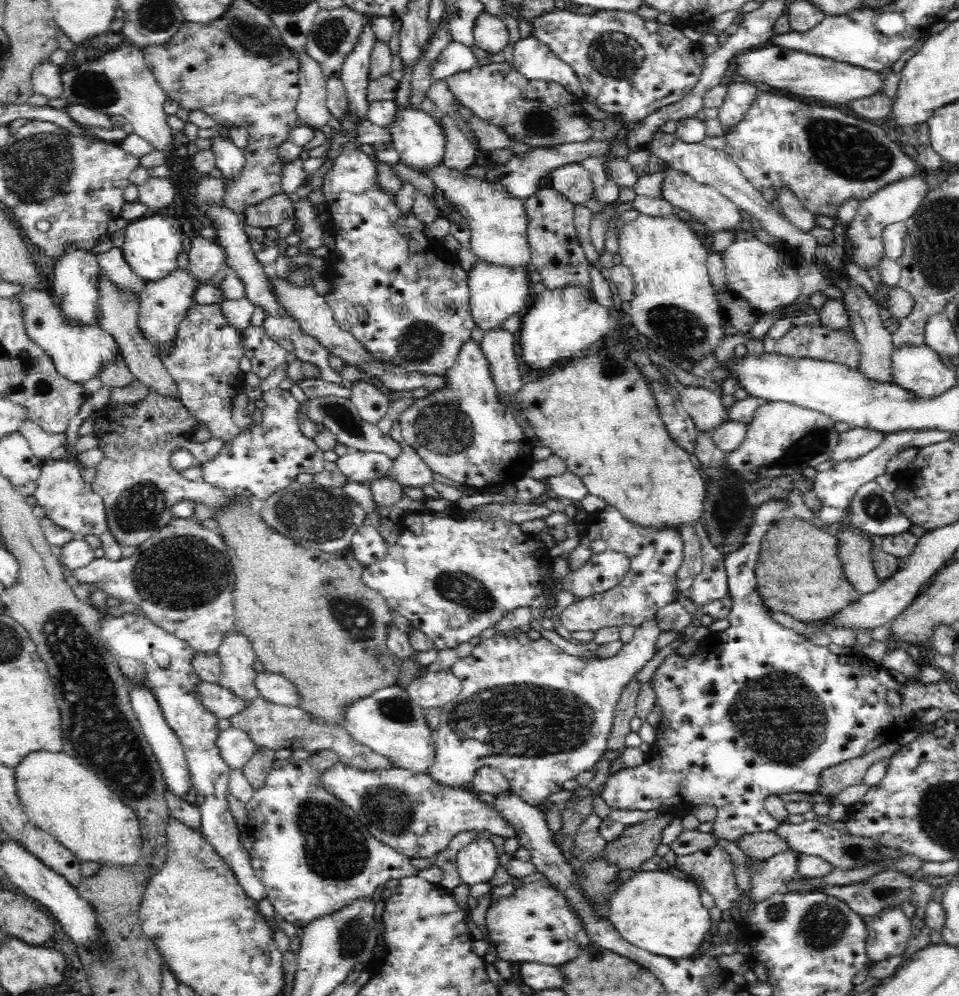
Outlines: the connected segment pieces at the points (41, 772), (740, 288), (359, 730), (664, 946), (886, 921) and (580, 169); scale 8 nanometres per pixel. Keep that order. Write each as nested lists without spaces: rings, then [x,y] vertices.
[[[38,751],[15,766],[16,788],[25,813],[34,824],[56,837],[81,861],[103,865],[134,865],[139,860],[142,837],[138,815],[118,796],[64,752]]]
[[[742,230],[735,232],[734,242],[722,251],[725,265],[727,288],[736,296],[742,297],[758,314],[772,313],[798,298],[801,293],[801,280],[797,270],[786,264],[786,251],[774,249],[758,238],[742,238]]]
[[[398,684],[381,687],[371,695],[364,695],[346,703],[343,708],[343,720],[344,727],[348,729],[353,740],[385,757],[395,764],[396,768],[420,774],[433,762],[435,732],[426,723],[424,709]]]
[[[635,871],[615,890],[611,898],[608,918],[616,930],[629,944],[648,950],[650,954],[658,954],[668,958],[690,958],[698,955],[708,930],[712,928],[710,909],[705,908],[700,901],[700,889],[695,882],[680,879],[664,871]]]
[[[900,906],[882,910],[876,916],[862,916],[868,929],[867,956],[873,964],[903,955],[912,936],[912,923]]]
[[[581,163],[564,164],[548,175],[550,175],[551,187],[574,204],[585,205],[586,200],[595,198],[590,171],[587,171]]]

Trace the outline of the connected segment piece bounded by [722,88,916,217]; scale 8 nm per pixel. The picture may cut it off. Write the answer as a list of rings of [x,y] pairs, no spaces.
[[[762,88],[750,104],[749,110],[742,116],[742,120],[736,126],[723,131],[722,138],[728,160],[736,164],[745,180],[758,189],[758,192],[775,186],[777,202],[780,190],[788,187],[789,192],[794,193],[804,208],[811,213],[834,217],[837,216],[838,208],[844,200],[864,200],[886,185],[914,176],[916,160],[906,156],[901,146],[894,144],[886,136],[884,129],[864,119],[848,116],[836,108],[814,104],[810,106]]]

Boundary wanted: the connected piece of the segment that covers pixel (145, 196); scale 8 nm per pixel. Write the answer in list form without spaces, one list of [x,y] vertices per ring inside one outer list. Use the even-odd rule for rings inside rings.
[[[148,177],[137,189],[137,200],[146,204],[148,210],[170,206],[179,193],[179,189],[166,177]]]

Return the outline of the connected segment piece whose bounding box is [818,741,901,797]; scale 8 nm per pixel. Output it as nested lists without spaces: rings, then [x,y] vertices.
[[[890,742],[885,746],[868,751],[868,754],[850,758],[846,762],[823,769],[823,772],[820,773],[818,792],[827,797],[834,797],[836,794],[840,794],[844,788],[862,783],[866,770],[872,764],[884,760],[884,758],[890,758],[900,747],[898,742]]]

